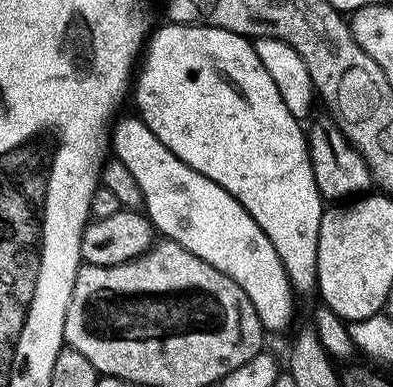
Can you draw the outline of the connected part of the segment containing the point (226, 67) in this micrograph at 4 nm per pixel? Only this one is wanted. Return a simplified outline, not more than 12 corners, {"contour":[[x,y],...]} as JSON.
{"contour":[[151,33],[142,123],[318,288],[324,199],[251,39]]}

